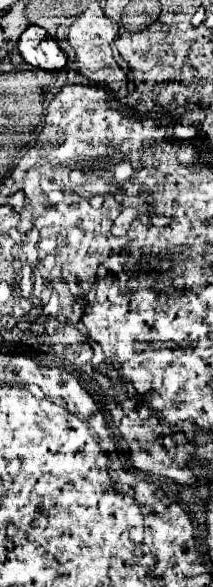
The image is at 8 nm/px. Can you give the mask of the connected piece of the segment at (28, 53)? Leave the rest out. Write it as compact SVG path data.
M28 27L18 39L18 51L26 63L38 69L56 71L66 65L66 55L42 27Z

